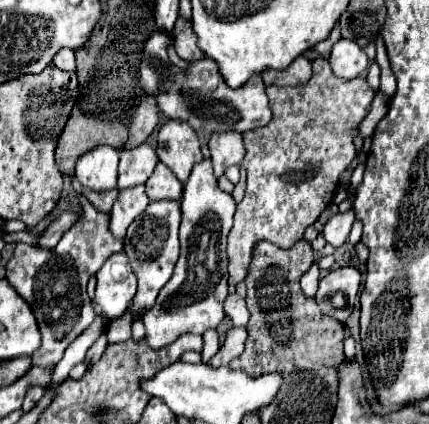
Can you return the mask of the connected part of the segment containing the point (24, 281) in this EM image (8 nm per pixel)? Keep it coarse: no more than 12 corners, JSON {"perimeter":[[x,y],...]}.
{"perimeter":[[108,215],[84,217],[54,249],[16,245],[6,277],[54,367],[94,321],[86,283],[122,251]]}

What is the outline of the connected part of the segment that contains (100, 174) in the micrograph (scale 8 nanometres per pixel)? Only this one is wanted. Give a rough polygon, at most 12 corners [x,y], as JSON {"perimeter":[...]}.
{"perimeter":[[96,147],[76,179],[96,193],[116,189],[118,151]]}

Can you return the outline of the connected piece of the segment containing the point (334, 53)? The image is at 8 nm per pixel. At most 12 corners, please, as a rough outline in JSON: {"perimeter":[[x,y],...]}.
{"perimeter":[[340,39],[330,67],[340,79],[354,79],[368,67],[362,47]]}

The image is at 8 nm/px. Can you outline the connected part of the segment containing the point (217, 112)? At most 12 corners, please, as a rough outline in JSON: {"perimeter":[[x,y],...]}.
{"perimeter":[[168,37],[144,45],[140,85],[194,131],[244,133],[272,113],[260,75],[226,85],[208,57],[182,71]]}

